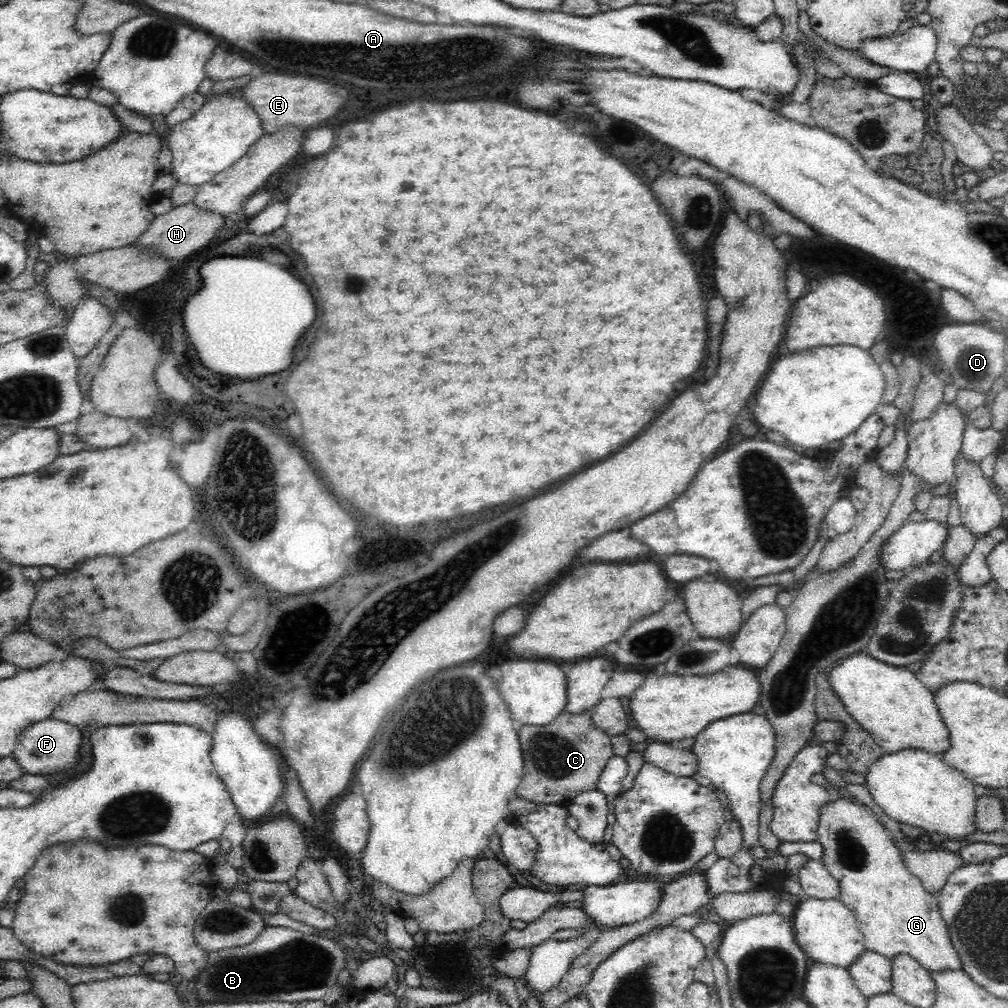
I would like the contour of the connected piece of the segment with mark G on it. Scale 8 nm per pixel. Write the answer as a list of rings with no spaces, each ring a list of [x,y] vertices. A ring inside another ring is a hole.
[[[839,795],[819,806],[817,832],[817,842],[822,846],[820,861],[836,879],[839,899],[852,909],[866,949],[878,952],[890,960],[896,953],[907,954],[928,971],[961,968],[961,960],[950,942],[947,927],[940,916],[936,895],[926,891],[922,881],[908,870],[902,851],[890,840],[886,827],[873,809],[857,797]]]

